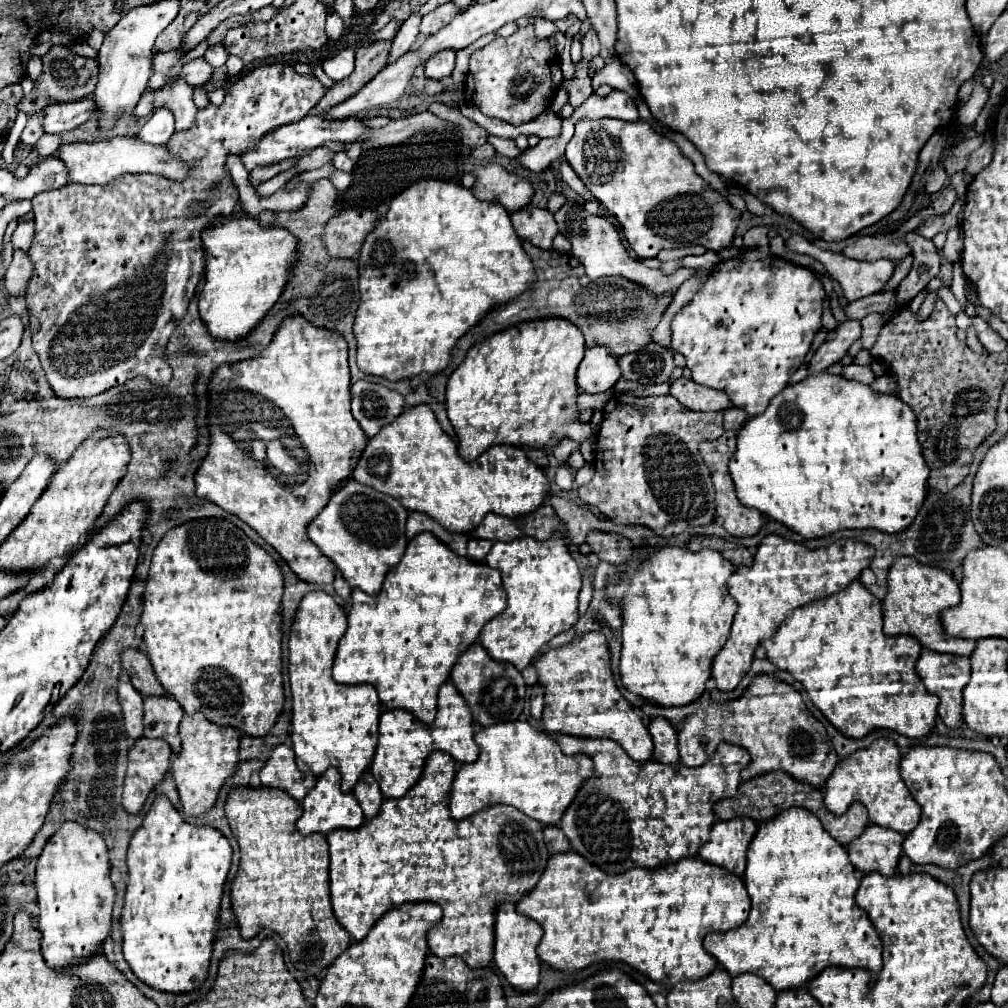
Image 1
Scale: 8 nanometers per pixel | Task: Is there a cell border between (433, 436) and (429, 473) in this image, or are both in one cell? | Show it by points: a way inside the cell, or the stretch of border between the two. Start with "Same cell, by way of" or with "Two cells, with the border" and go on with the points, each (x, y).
Same cell, by way of (421, 463), (428, 474)

